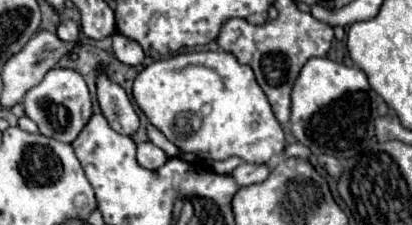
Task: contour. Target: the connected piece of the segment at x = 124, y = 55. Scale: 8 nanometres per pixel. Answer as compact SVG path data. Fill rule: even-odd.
M119 33L113 35L113 53L125 65L141 65L145 59L141 45L129 37L119 35Z

